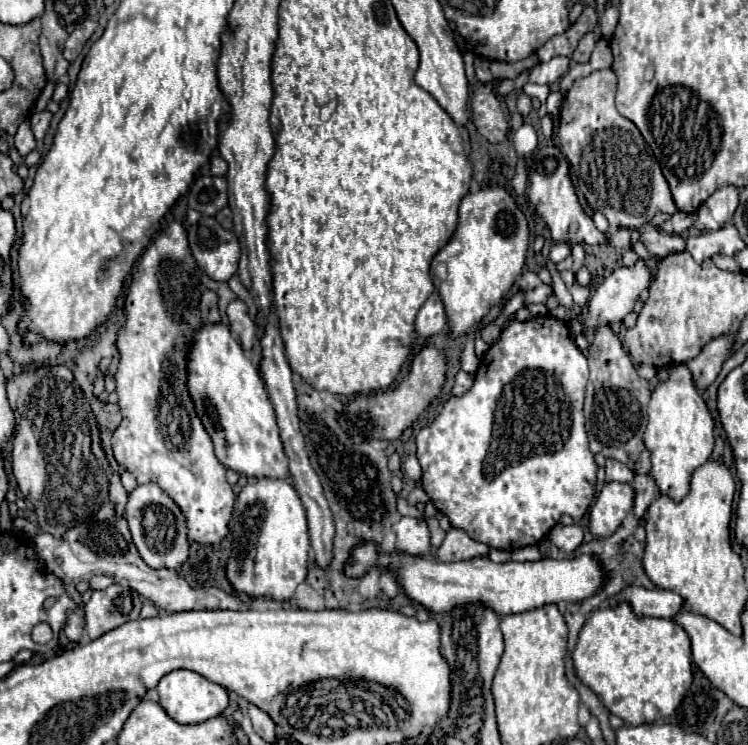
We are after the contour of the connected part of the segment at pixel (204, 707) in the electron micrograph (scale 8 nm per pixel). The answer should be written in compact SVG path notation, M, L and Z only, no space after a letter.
M172 670L170 674L166 674L158 682L158 694L160 694L160 706L172 720L180 724L206 722L214 716L220 716L228 706L228 692L220 684L214 684L192 670Z

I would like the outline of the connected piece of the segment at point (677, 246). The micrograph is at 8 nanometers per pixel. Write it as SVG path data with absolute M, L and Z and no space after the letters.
M655 216L640 229L642 242L648 251L658 258L664 258L668 254L684 251L685 240L676 234L663 235L655 232L655 220L660 220L660 216Z

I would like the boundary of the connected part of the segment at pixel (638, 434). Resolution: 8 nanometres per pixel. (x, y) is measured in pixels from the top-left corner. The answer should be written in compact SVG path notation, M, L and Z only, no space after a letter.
M610 326L598 328L592 346L590 346L590 386L586 390L584 416L586 416L586 432L588 432L588 448L594 454L602 454L604 458L614 458L628 466L636 474L650 472L650 452L644 446L644 430L646 430L646 408L650 402L650 386L646 380L640 382L636 368L624 350L618 336L610 330Z

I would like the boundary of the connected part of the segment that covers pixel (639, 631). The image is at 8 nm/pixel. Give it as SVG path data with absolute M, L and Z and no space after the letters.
M626 602L618 604L616 608L598 608L592 612L588 624L580 630L578 644L572 652L572 662L580 682L602 700L610 714L622 718L624 724L630 726L651 724L671 716L692 684L690 638L684 628L678 626L674 620L640 618Z

